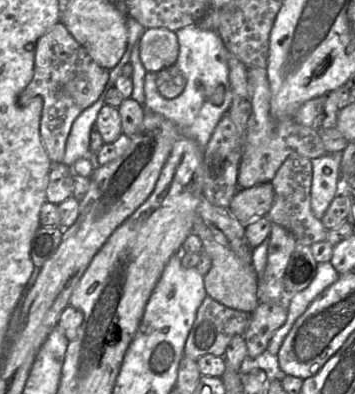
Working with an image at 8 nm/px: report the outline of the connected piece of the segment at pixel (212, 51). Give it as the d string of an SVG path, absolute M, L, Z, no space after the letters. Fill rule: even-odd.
M190 25L176 31L179 55L175 65L186 79L183 92L173 99L164 98L156 86L157 73L147 72L144 82L146 111L160 114L173 122L180 130L181 137L190 137L205 149L218 122L232 103L233 92L229 81L229 51L220 35L214 30L204 30L198 25ZM218 86L224 86L223 101L215 105L209 101Z

